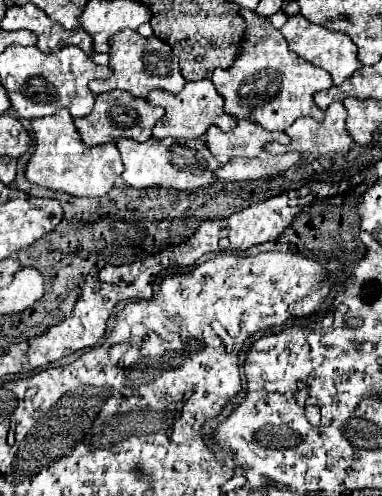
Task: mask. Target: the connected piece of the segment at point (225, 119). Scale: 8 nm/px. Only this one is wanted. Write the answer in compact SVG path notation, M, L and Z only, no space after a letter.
M201 79L201 81L187 83L185 89L181 91L181 95L151 91L147 101L151 105L159 105L159 107L165 109L163 119L153 129L155 139L165 139L165 137L173 137L173 139L197 139L197 137L201 137L203 139L211 125L217 125L223 131L231 131L237 125L237 119L233 119L233 115L227 115L223 111L223 97L217 93L211 79Z

